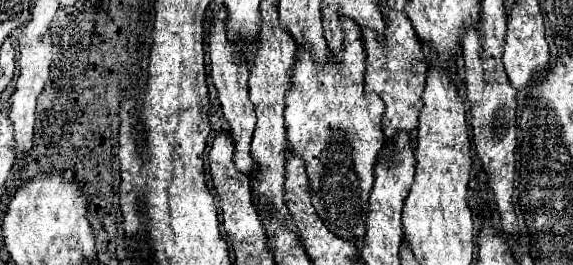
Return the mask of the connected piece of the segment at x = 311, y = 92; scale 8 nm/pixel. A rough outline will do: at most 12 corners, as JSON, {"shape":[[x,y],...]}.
{"shape":[[361,31],[343,65],[297,47],[287,141],[313,207],[365,239],[381,99],[365,93]]}

